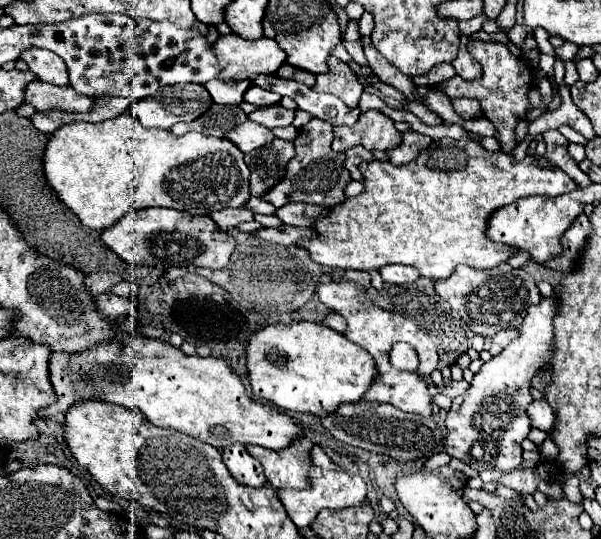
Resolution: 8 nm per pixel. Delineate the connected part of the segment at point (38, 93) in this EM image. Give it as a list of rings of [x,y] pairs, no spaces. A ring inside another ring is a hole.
[[[32,81],[26,87],[26,103],[34,105],[36,111],[86,113],[88,109],[92,109],[94,99],[76,93],[70,85],[58,87],[44,81]]]

